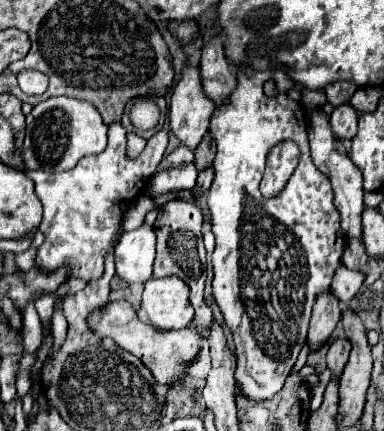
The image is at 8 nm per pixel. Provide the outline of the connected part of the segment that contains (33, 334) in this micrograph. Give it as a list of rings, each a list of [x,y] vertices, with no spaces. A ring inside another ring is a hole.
[[[28,304],[24,308],[24,352],[32,352],[42,342],[42,328],[40,328],[40,316],[34,308],[34,304]]]

